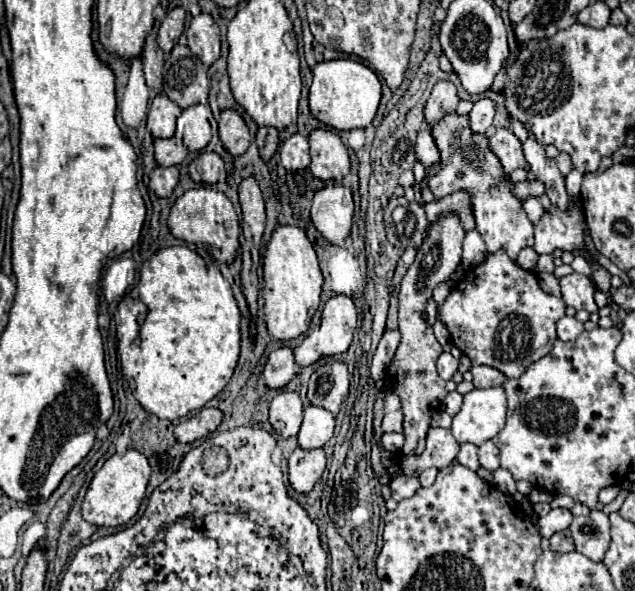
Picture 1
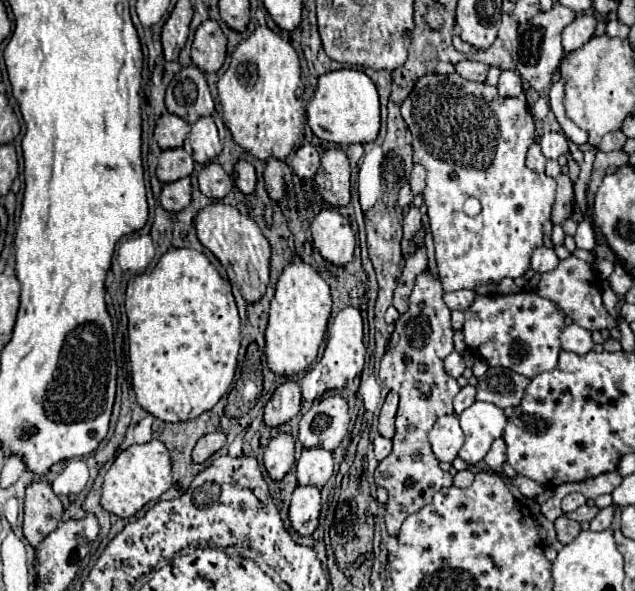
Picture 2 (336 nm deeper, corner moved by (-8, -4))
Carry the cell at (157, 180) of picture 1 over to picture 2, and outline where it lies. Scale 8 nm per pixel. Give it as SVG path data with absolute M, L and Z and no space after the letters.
M186 177L162 186L160 204L168 212L180 212L190 204L190 198L192 198L192 184L190 184L190 177Z

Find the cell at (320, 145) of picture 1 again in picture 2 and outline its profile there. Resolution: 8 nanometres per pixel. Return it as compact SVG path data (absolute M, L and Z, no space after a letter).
M328 150L322 156L322 164L314 178L320 196L334 208L342 208L350 202L350 162L342 150Z

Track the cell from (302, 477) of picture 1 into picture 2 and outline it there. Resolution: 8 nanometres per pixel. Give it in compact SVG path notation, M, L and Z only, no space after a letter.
M296 488L290 502L290 524L300 536L312 536L320 518L320 490Z

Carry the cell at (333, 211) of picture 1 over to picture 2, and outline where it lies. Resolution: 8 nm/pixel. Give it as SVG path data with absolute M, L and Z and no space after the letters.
M336 208L322 210L310 224L314 248L332 266L346 266L352 262L356 236L352 232L350 220L344 218Z

